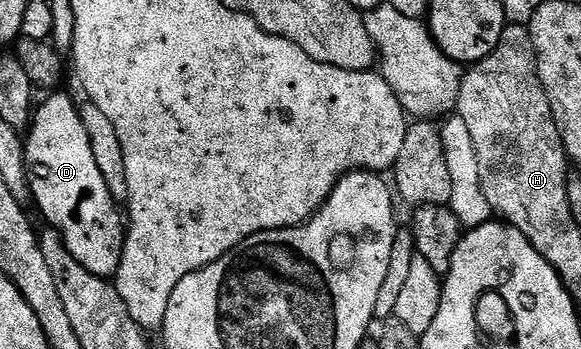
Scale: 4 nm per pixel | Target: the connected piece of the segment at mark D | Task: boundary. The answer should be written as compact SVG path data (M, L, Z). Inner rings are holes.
M53 93L45 104L38 106L33 112L31 126L27 131L25 144L25 165L29 169L29 191L31 199L37 202L41 215L48 226L58 231L65 247L87 269L87 273L95 273L100 279L112 280L117 274L127 234L123 215L117 212L118 200L111 197L107 184L103 181L103 173L99 173L99 165L95 165L95 153L91 149L91 141L87 137L87 129L81 120L78 104L73 104L69 95Z

